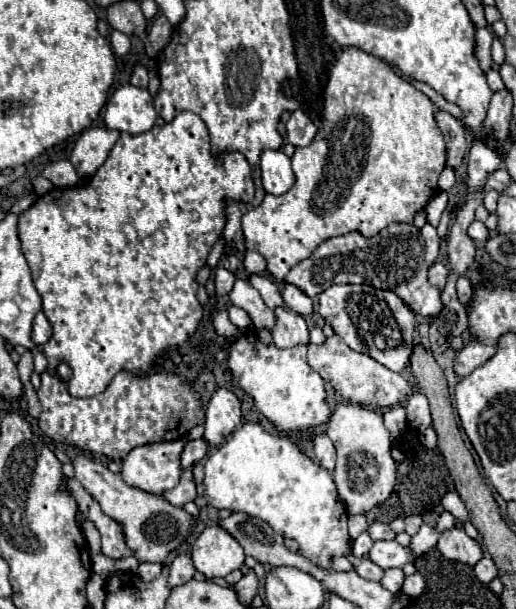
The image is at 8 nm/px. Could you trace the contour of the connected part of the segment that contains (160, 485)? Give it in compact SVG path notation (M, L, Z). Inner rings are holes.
M187 438L133 448L123 460L123 480L151 494L175 488L181 476L181 452L185 444Z

